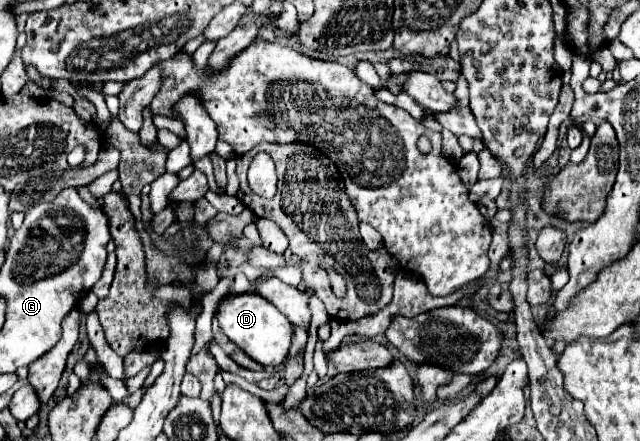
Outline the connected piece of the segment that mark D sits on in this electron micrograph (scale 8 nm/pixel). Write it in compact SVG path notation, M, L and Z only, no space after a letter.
M244 292L224 296L214 314L222 332L256 362L264 366L278 366L288 356L288 348L292 342L292 324L286 320L284 314L276 310L276 306L272 306L260 294Z

